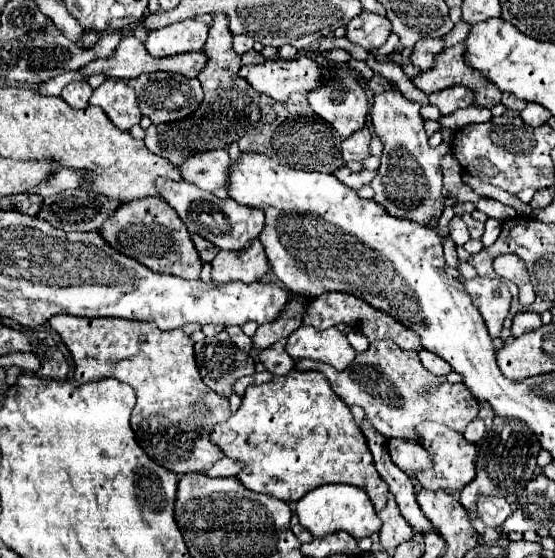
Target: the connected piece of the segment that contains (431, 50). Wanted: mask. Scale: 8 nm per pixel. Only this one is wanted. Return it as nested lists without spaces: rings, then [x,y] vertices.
[[[417,40],[409,60],[411,60],[411,64],[419,66],[421,70],[423,68],[431,68],[433,56],[437,52],[441,52],[441,50],[443,50],[443,42],[441,40]]]

